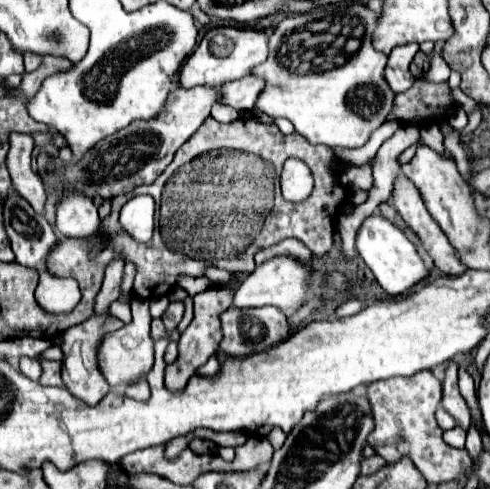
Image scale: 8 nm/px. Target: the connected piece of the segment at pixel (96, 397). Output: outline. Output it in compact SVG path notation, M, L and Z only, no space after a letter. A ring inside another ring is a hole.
M96 314L92 318L88 318L86 322L78 324L78 326L72 326L70 330L64 332L64 344L62 344L62 352L64 352L64 360L62 360L62 380L66 384L66 388L70 390L72 396L76 396L78 400L90 404L90 406L96 406L110 390L106 378L102 376L100 368L98 368L98 362L96 362L96 350L98 350L98 344L104 336L104 332L114 332L118 328L122 328L124 322L110 316L110 314ZM68 352L74 352L68 360Z

